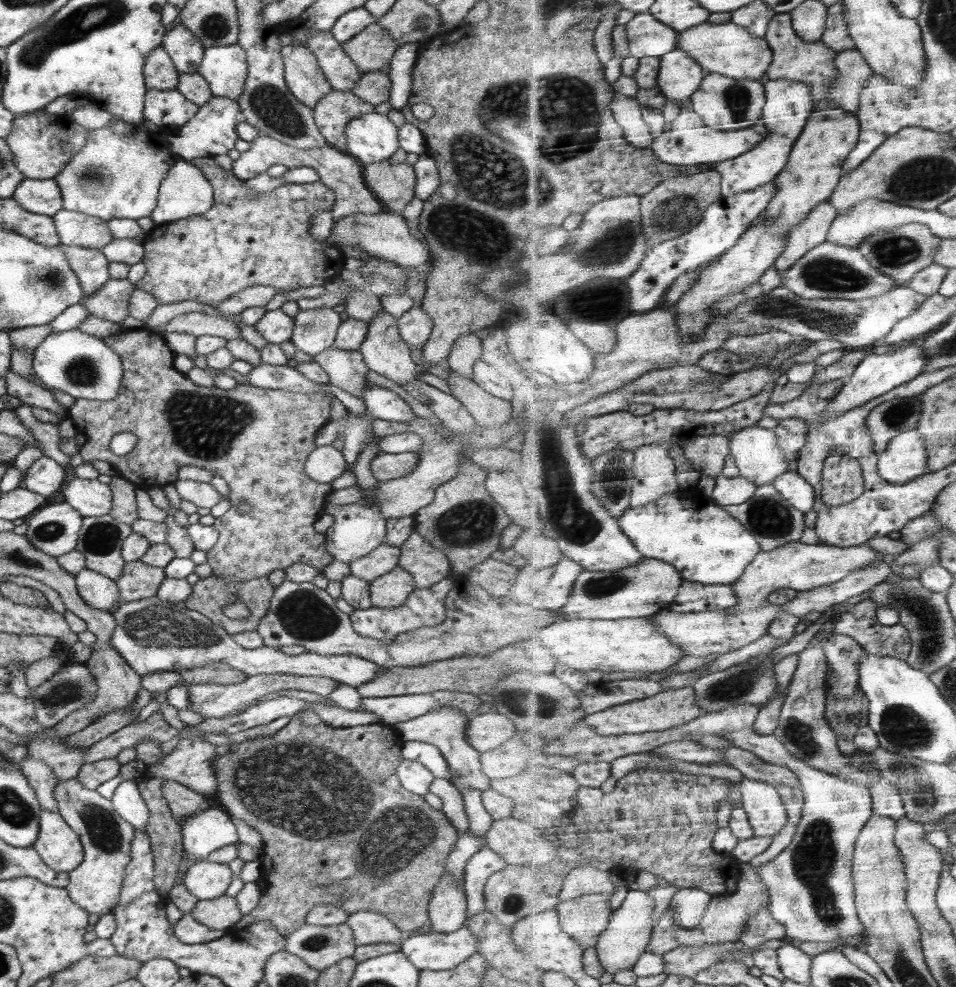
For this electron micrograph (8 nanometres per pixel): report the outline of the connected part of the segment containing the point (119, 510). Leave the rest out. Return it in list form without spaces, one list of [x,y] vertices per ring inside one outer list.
[[[118,475],[112,476],[109,487],[113,498],[113,507],[109,515],[129,525],[138,520],[135,497],[137,487]]]

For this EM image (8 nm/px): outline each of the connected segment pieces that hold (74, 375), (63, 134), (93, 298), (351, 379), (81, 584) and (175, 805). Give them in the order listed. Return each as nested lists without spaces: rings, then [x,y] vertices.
[[[78,329],[58,334],[50,333],[34,351],[32,369],[47,388],[62,391],[76,400],[116,399],[123,376],[122,362],[117,352],[106,346],[102,339]]]
[[[45,110],[16,115],[12,133],[4,138],[14,153],[14,162],[26,179],[54,179],[70,159],[86,144],[87,130],[70,117],[54,116]]]
[[[110,279],[100,290],[82,298],[82,304],[90,315],[120,323],[128,315],[130,295],[134,292],[134,283],[126,279]]]
[[[332,346],[332,348],[316,354],[313,358],[314,362],[326,372],[330,384],[364,402],[365,386],[367,385],[365,377],[368,366],[364,364],[359,350],[342,350]]]
[[[83,568],[75,575],[75,583],[81,599],[94,609],[108,611],[119,602],[119,588],[116,581],[98,572]]]
[[[166,779],[161,786],[161,791],[176,822],[184,822],[186,818],[192,818],[194,813],[209,809],[206,796],[175,780]]]

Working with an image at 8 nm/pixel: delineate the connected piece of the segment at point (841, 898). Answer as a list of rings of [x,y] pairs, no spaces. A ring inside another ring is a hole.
[[[754,727],[739,731],[718,734],[731,740],[738,747],[755,752],[764,760],[791,768],[801,778],[805,792],[804,820],[800,824],[796,840],[780,854],[772,863],[756,870],[762,876],[762,882],[768,886],[771,904],[768,910],[781,924],[785,925],[787,936],[806,942],[840,942],[838,948],[852,947],[865,949],[865,932],[867,926],[863,923],[857,907],[857,884],[854,880],[855,856],[858,840],[866,826],[873,820],[874,795],[869,785],[854,781],[846,781],[840,776],[834,776],[819,768],[810,766],[805,760],[794,756],[787,746],[778,740],[775,733],[766,735]]]

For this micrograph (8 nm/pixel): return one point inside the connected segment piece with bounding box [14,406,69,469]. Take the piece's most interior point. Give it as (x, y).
(47, 434)

